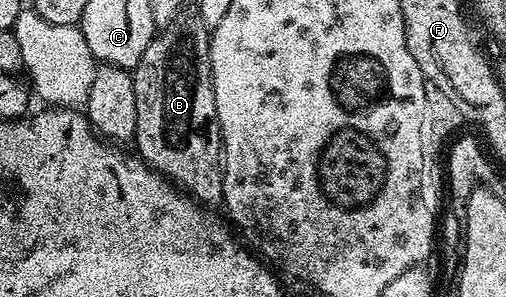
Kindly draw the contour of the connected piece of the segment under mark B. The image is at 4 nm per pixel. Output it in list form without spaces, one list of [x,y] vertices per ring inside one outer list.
[[[198,16],[180,17],[156,33],[154,40],[145,48],[141,60],[133,71],[137,96],[137,128],[133,139],[138,157],[156,174],[163,175],[184,194],[190,194],[196,202],[207,208],[219,206],[223,200],[223,137],[217,120],[217,104],[213,100],[211,83],[211,40],[208,27]]]

